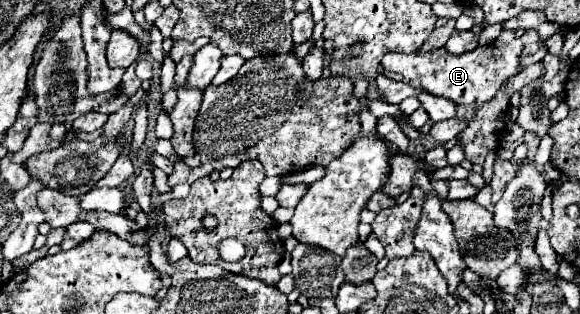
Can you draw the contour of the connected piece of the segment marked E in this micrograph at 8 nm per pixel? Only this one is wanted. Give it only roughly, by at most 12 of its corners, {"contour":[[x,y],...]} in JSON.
{"contour":[[523,42],[453,56],[389,52],[387,72],[479,108],[519,74]]}

